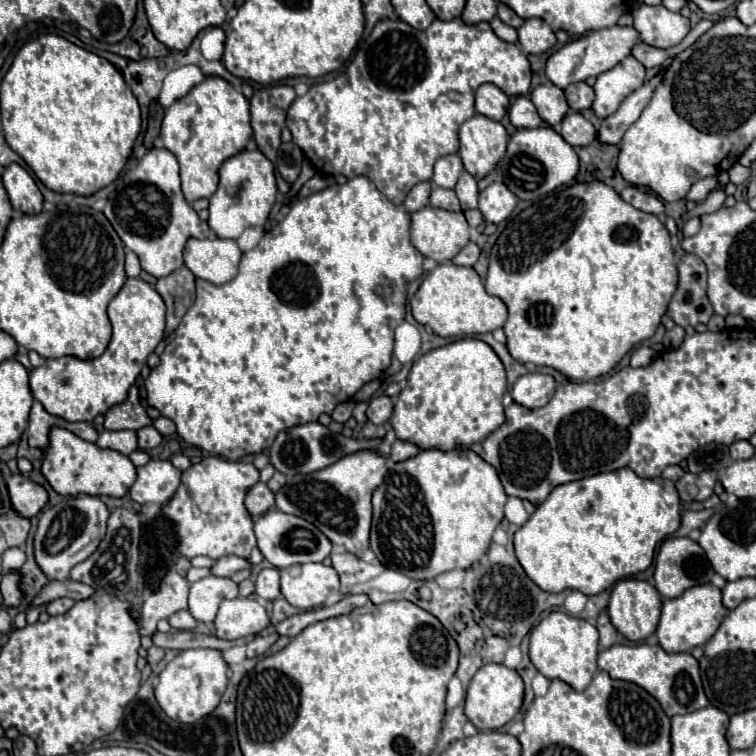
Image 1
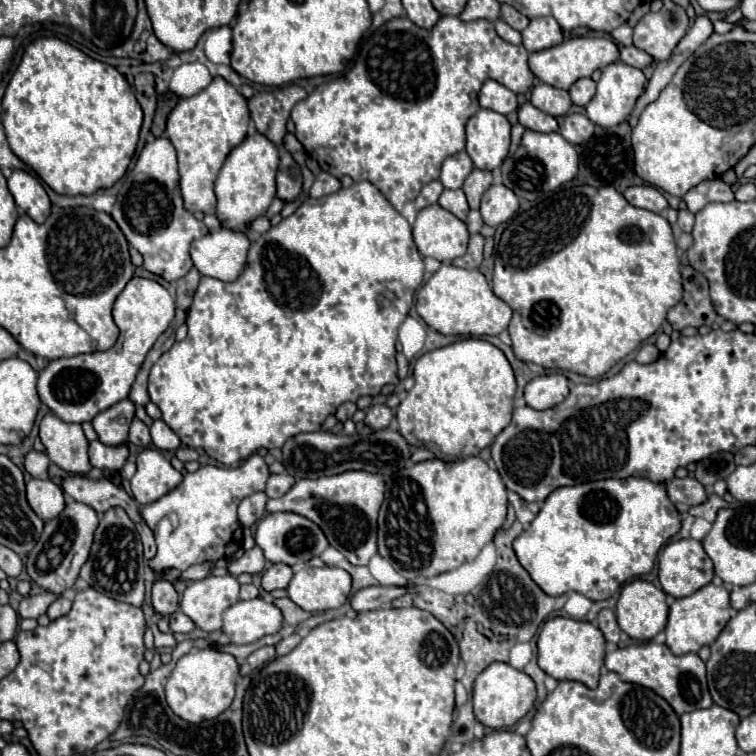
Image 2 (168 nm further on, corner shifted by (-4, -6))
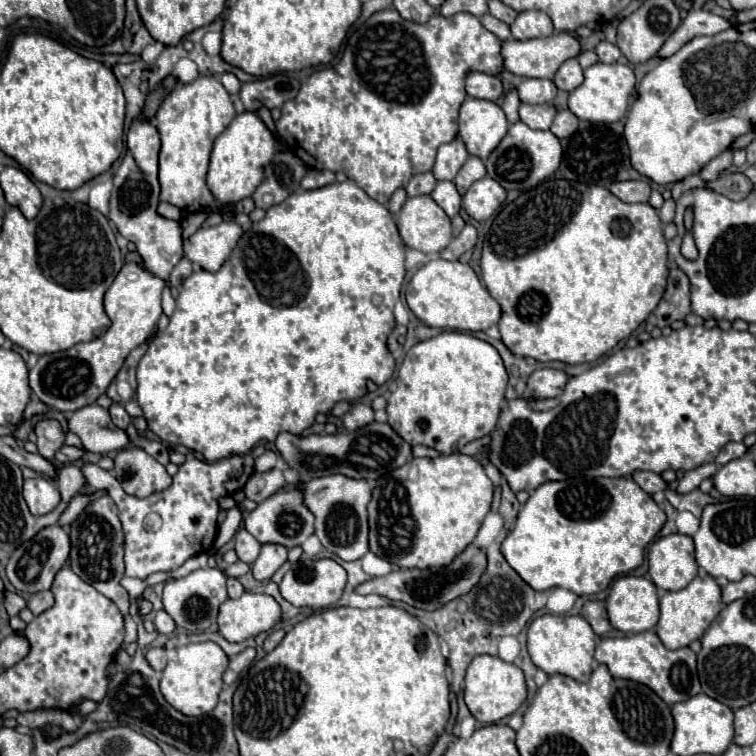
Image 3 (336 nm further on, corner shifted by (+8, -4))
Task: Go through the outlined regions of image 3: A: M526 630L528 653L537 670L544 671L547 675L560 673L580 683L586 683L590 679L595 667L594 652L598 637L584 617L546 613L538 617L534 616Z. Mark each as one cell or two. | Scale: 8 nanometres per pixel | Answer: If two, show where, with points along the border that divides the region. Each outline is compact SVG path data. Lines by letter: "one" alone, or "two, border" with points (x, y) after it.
A: one

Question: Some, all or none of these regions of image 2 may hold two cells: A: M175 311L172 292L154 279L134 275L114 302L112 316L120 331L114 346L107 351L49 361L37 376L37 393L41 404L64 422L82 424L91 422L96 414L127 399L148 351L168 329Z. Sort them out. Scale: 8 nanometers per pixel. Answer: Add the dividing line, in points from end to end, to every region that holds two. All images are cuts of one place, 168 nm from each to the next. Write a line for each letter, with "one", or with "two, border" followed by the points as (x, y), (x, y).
A: one

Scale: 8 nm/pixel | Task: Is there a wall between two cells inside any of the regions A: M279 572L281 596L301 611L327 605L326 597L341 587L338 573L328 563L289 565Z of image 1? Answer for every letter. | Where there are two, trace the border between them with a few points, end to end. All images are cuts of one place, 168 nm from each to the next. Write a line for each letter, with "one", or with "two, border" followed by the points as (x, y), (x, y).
A: one

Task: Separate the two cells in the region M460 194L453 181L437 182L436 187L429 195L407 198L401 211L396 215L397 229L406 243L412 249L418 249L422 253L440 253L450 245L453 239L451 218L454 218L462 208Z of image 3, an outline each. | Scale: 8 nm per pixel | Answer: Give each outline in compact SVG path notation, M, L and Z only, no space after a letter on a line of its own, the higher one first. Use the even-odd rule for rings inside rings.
M453 181L437 182L436 187L434 187L432 193L429 193L429 195L450 218L454 218L462 208L462 196L458 194Z
M430 195L407 198L396 222L403 244L422 253L440 253L454 236L451 218Z

